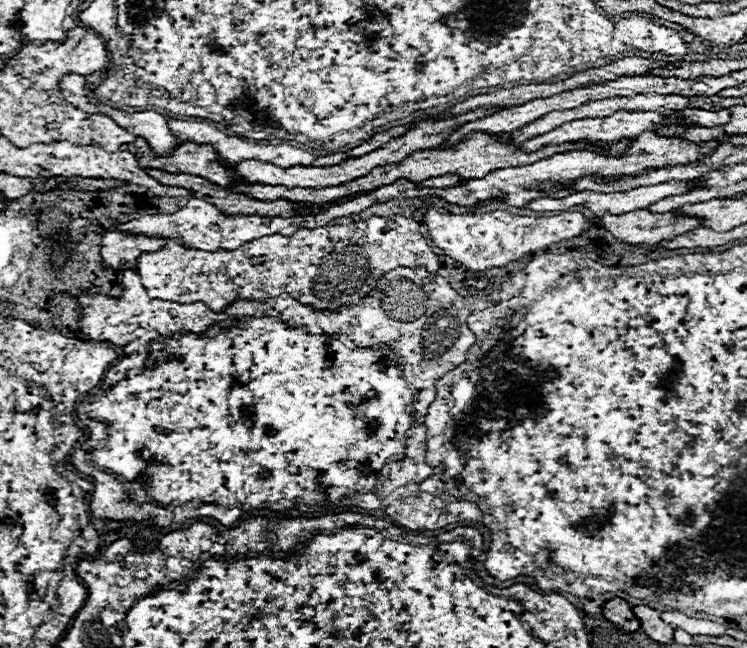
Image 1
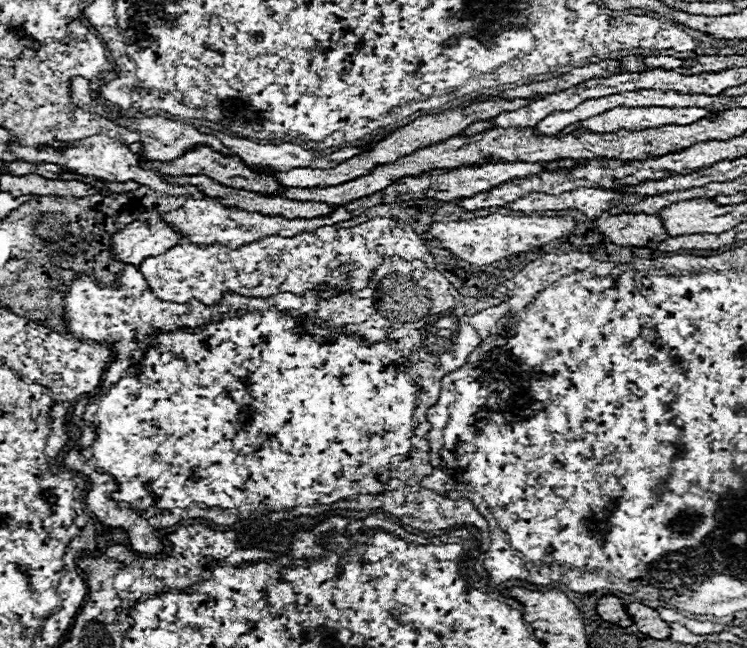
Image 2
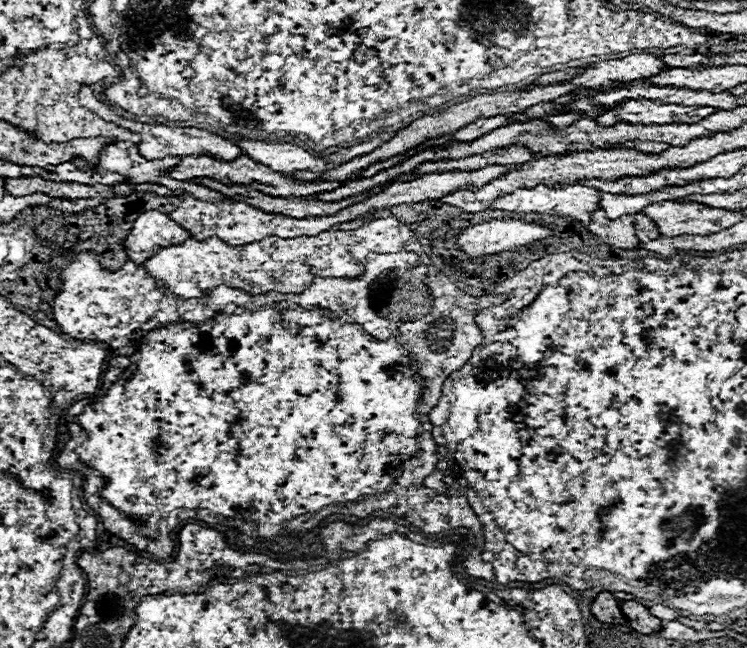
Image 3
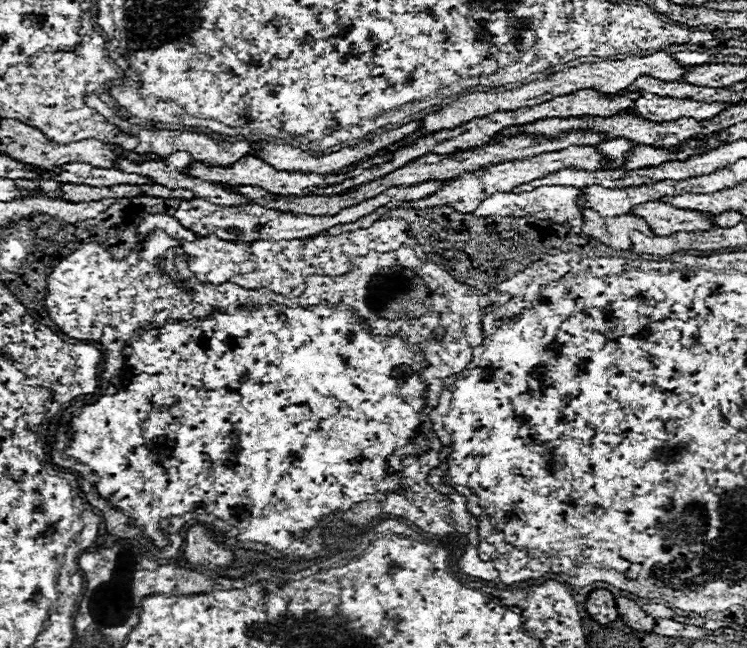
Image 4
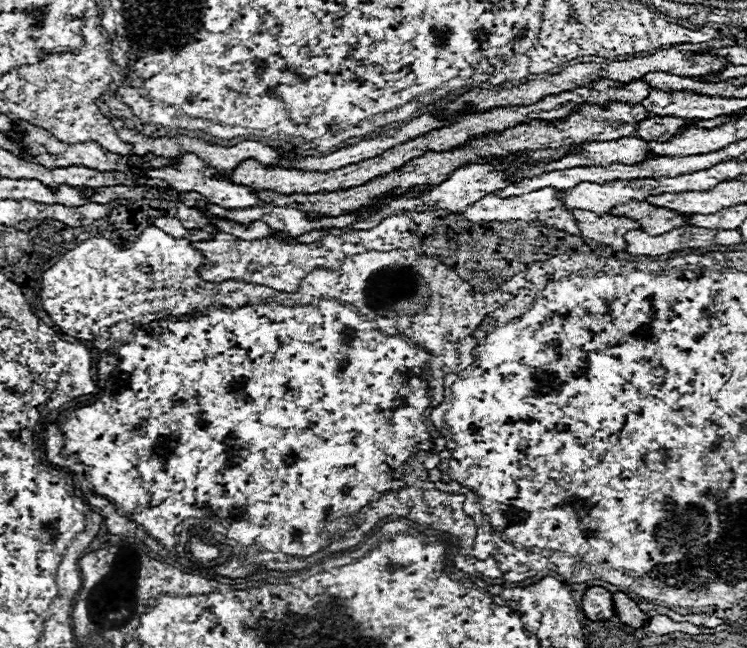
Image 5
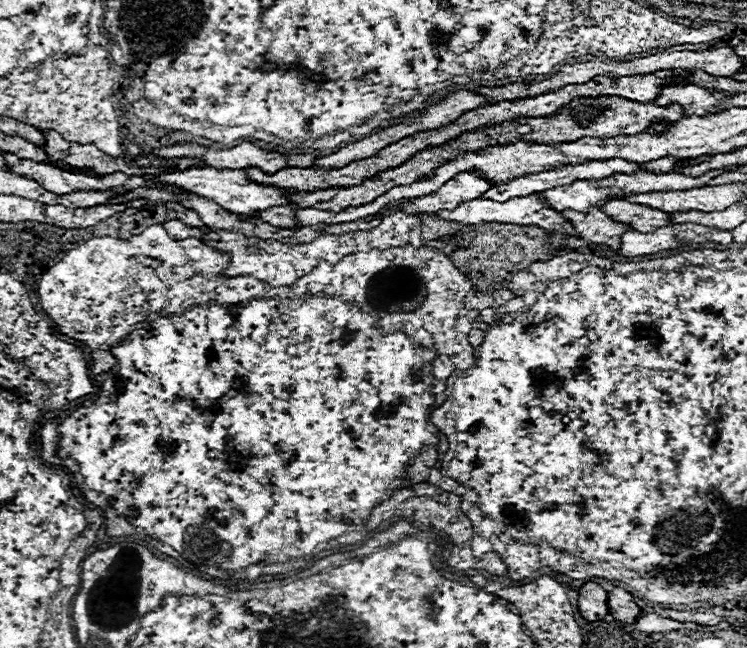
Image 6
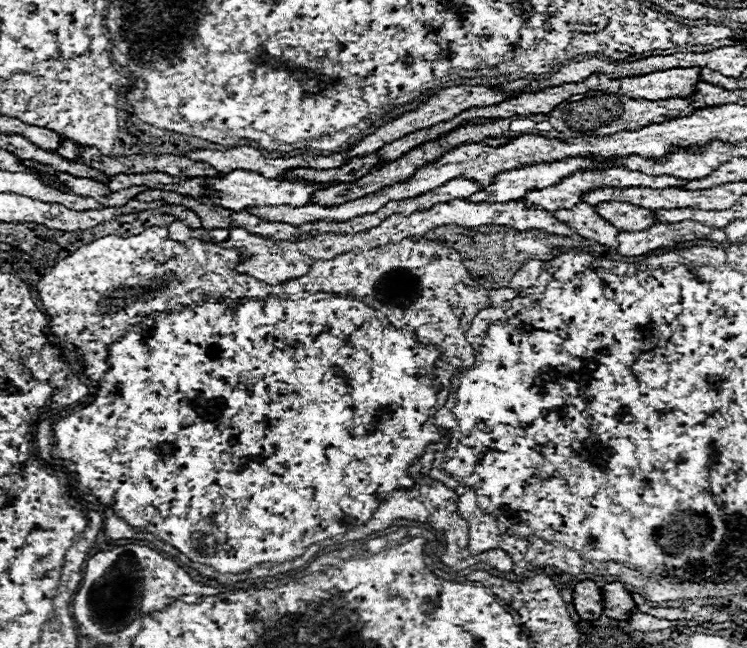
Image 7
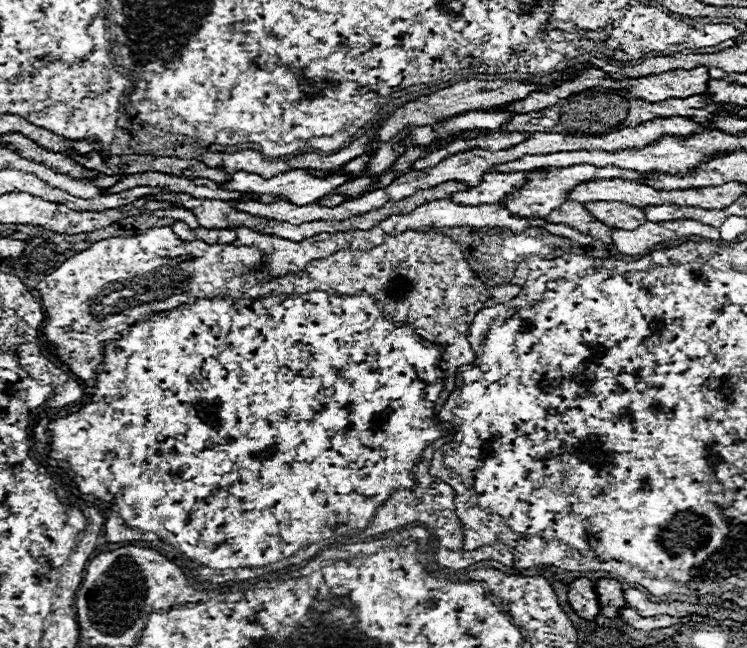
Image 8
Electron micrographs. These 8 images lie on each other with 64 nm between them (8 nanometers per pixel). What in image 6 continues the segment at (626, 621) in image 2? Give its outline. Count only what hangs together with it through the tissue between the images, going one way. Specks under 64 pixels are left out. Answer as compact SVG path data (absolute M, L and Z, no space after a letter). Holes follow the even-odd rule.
M586 582L580 588L578 610L590 622L602 620L604 616L608 616L610 610L608 610L608 594L606 594L606 590L602 586L598 586L596 582Z

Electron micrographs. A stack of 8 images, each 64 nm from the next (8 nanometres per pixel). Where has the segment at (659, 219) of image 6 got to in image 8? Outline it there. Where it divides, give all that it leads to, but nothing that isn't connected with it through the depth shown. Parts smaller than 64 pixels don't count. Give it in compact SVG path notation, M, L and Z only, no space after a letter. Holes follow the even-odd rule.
M588 202L586 208L590 208L590 212L598 216L598 220L610 224L610 228L636 230L646 222L646 214L642 208L624 202Z

